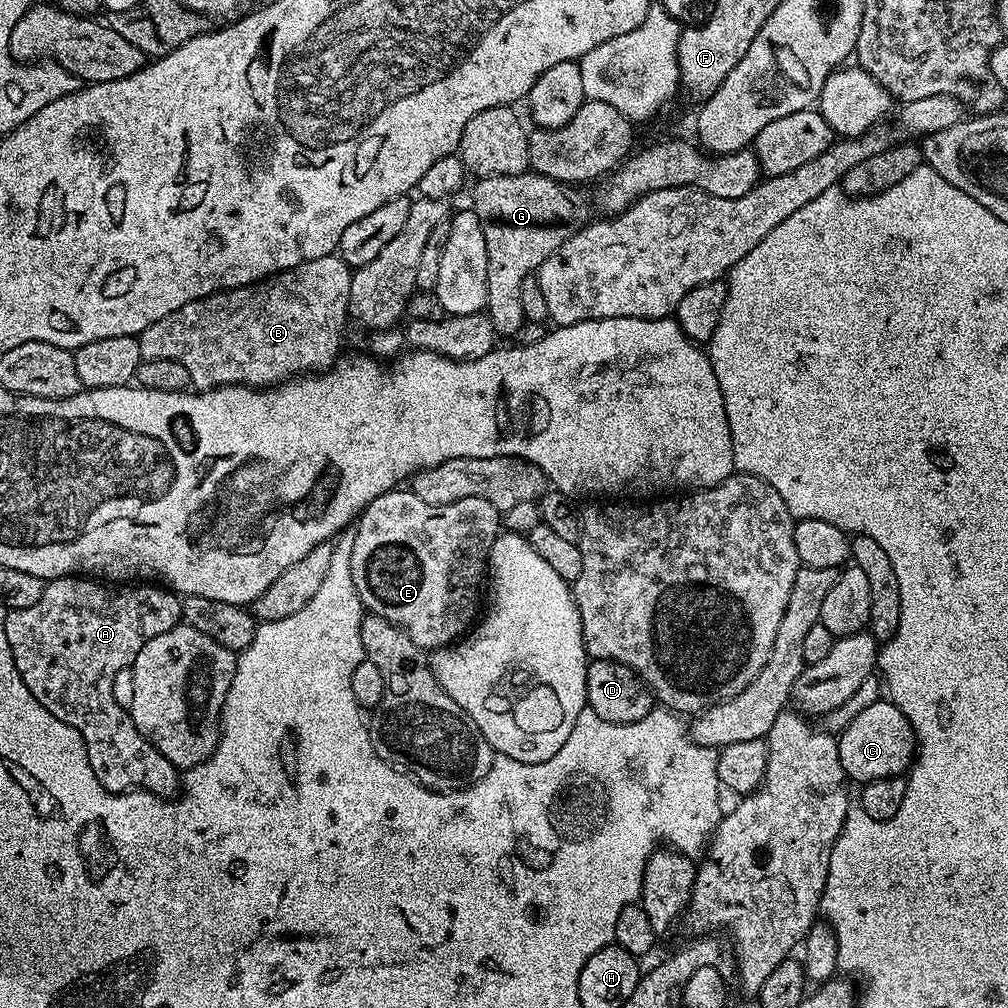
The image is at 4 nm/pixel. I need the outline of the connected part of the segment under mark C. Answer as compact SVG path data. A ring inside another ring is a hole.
M881 698L881 700L874 701L873 704L866 705L845 726L844 733L839 733L838 754L842 758L842 770L849 781L867 782L887 776L904 776L909 771L916 755L916 735L912 732L906 714L902 714L902 710L898 710L898 706L894 706L891 700Z

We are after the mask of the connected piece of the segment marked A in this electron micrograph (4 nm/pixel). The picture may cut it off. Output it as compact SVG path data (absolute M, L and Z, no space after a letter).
M73 574L47 581L42 590L42 598L38 598L38 602L34 602L34 606L26 606L26 610L11 609L5 616L8 617L3 617L2 622L6 626L6 642L10 642L10 654L14 658L14 666L18 666L18 674L22 674L22 682L26 682L30 694L34 694L34 698L38 698L38 702L42 702L42 706L46 706L46 710L50 710L50 714L54 714L54 718L62 718L62 722L66 722L66 726L74 726L74 730L78 730L78 734L82 734L82 738L86 742L90 766L94 766L94 774L103 788L107 792L143 790L165 798L175 797L182 788L181 773L140 733L138 726L134 726L131 711L118 706L118 702L114 702L114 674L118 674L118 670L123 668L131 668L132 663L138 658L138 650L142 650L142 646L146 646L146 642L150 642L150 638L158 638L158 634L166 634L166 630L181 623L181 597L164 586L109 586L99 579Z

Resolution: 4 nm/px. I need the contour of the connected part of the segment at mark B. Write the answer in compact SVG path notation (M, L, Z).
M333 254L307 260L288 269L287 272L276 272L273 276L256 281L255 284L247 284L241 288L225 288L223 292L215 292L209 296L186 302L186 306L174 310L174 314L166 314L166 318L154 322L145 332L140 333L138 337L140 341L140 359L182 362L182 366L186 366L186 374L190 374L190 385L196 390L223 388L225 384L243 384L249 388L262 389L269 386L279 386L284 381L298 376L316 374L321 370L327 370L332 367L334 361L341 355L340 339L344 336L344 316L346 320L349 315L348 295L350 294L352 274L353 269L348 267L348 263L340 259L339 255Z

